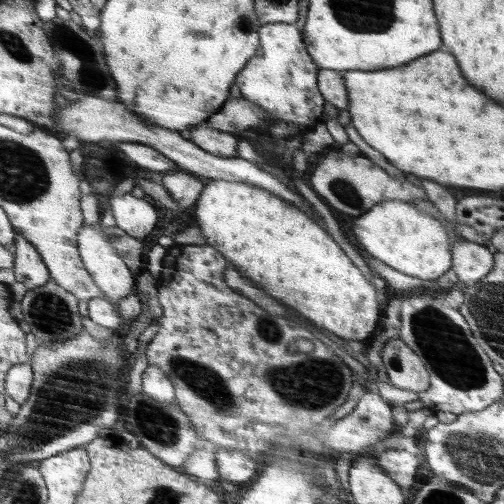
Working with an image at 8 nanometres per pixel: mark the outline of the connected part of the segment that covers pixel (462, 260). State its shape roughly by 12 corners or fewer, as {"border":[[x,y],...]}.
{"border":[[466,239],[453,248],[452,272],[474,285],[494,269],[492,252]]}

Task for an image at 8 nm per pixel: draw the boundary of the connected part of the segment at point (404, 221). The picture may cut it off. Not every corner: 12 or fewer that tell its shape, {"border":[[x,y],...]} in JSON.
{"border":[[388,200],[352,222],[357,246],[408,276],[450,270],[446,226]]}

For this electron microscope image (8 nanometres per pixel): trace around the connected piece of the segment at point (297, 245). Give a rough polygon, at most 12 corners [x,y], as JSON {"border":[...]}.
{"border":[[247,182],[197,202],[209,243],[348,342],[374,286],[314,220]]}

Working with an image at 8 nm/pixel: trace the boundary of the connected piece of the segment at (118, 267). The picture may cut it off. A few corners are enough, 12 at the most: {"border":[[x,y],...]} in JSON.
{"border":[[85,223],[84,262],[107,299],[136,293],[137,276],[102,234]]}

